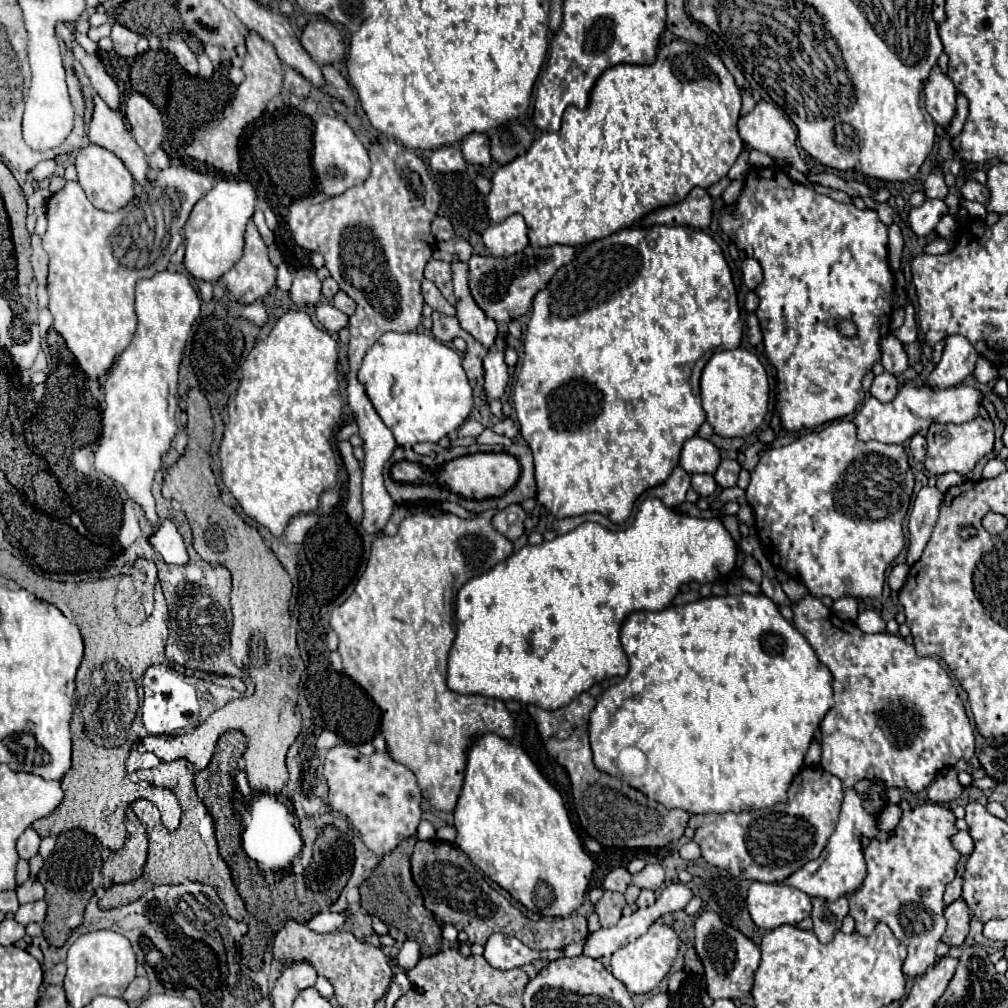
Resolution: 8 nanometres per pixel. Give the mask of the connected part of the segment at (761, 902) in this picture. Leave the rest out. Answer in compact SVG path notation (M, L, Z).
M751 882L747 910L759 928L777 928L781 924L799 924L811 912L811 900L805 892L765 882Z

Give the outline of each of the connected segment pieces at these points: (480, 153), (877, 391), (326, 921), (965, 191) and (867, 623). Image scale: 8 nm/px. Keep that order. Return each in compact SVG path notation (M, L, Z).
M473 132L473 134L465 136L465 140L463 140L463 156L471 164L489 166L491 164L491 148L489 148L487 136L479 134L479 132Z
M883 372L879 376L875 376L873 380L873 386L869 390L877 400L881 402L891 402L897 394L897 378L889 372Z
M321 912L317 914L315 918L311 918L307 922L309 928L313 928L315 932L335 932L337 928L343 926L347 918L347 912L341 912L341 914L335 914L335 912Z
M967 180L961 188L961 196L965 196L965 200L973 200L973 202L979 202L983 206L987 206L989 202L989 190L987 186L975 182L975 180Z
M865 610L859 614L857 618L857 626L863 630L863 632L869 632L869 634L877 634L877 632L883 632L885 630L885 622L879 618L879 614L875 614L873 610Z

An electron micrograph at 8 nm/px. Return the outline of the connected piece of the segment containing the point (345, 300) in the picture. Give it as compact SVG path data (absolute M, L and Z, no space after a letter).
M339 290L337 294L335 294L335 298L333 298L333 306L335 308L339 308L343 314L347 314L347 316L353 316L353 312L355 312L355 302L343 292L343 290Z

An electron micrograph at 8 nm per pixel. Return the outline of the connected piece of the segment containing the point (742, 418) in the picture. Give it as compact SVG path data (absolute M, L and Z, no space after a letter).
M745 348L715 352L700 377L701 402L707 422L715 434L725 438L745 438L765 420L769 406L769 378L755 354Z

